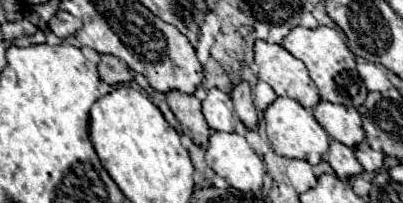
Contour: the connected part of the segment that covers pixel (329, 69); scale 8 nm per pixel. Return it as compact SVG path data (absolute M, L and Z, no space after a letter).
M295 27L281 43L293 57L305 63L311 79L315 81L319 95L323 101L331 103L341 103L341 105L351 105L359 107L363 105L367 97L367 87L363 85L357 69L355 69L355 55L347 49L339 33L331 27L315 27L315 29L305 29L305 27Z

